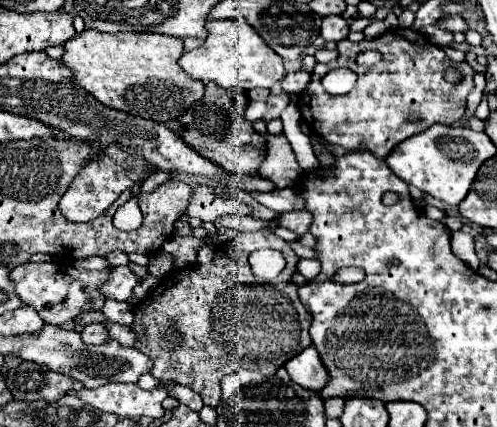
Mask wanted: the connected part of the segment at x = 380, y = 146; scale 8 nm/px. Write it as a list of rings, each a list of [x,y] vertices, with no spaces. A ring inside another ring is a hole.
[[[405,29],[403,33],[397,31],[397,35],[389,33],[383,37],[375,37],[371,41],[363,39],[359,43],[343,39],[337,43],[337,51],[339,51],[339,57],[333,61],[333,65],[331,63],[315,65],[315,69],[311,73],[311,93],[305,91],[299,97],[301,99],[299,109],[301,109],[307,125],[311,125],[311,129],[319,137],[323,137],[329,143],[337,143],[337,145],[345,147],[347,151],[353,151],[353,149],[365,145],[375,157],[383,159],[395,145],[399,145],[401,141],[405,141],[407,137],[411,137],[415,133],[429,129],[435,123],[453,125],[463,117],[465,105],[467,105],[467,95],[475,87],[473,85],[473,69],[465,61],[461,61],[461,63],[451,61],[441,47],[433,45],[431,41],[427,41],[427,37],[423,37],[421,33],[415,33],[411,29]],[[369,47],[381,49],[381,53],[383,53],[383,61],[371,69],[355,63],[357,53],[363,49],[369,49]],[[331,67],[353,69],[359,77],[357,87],[353,87],[349,93],[345,93],[341,97],[329,95],[323,89],[321,79],[325,77],[327,71],[331,71]],[[451,67],[461,73],[459,83],[449,83],[445,79],[445,71]],[[411,113],[417,113],[421,119],[409,121],[407,117]]]

